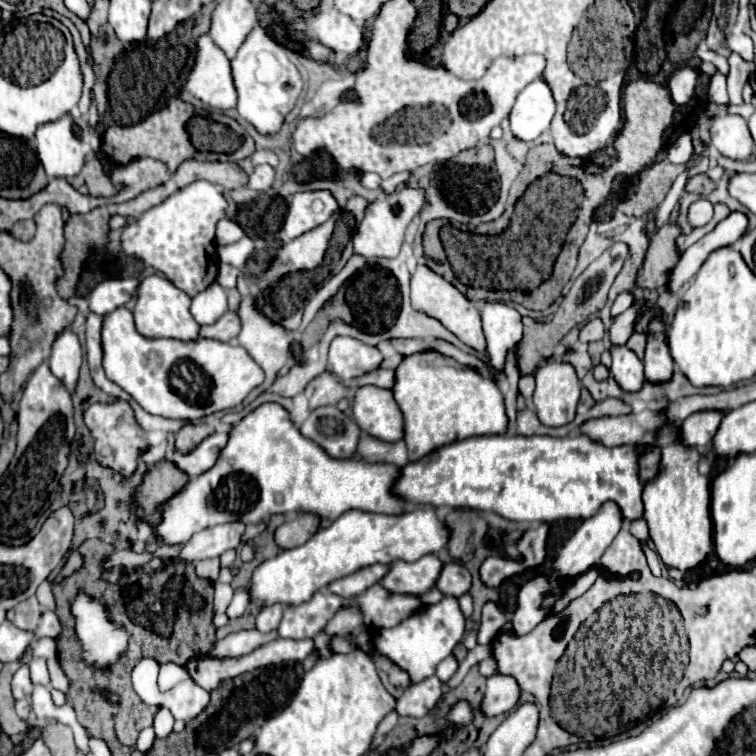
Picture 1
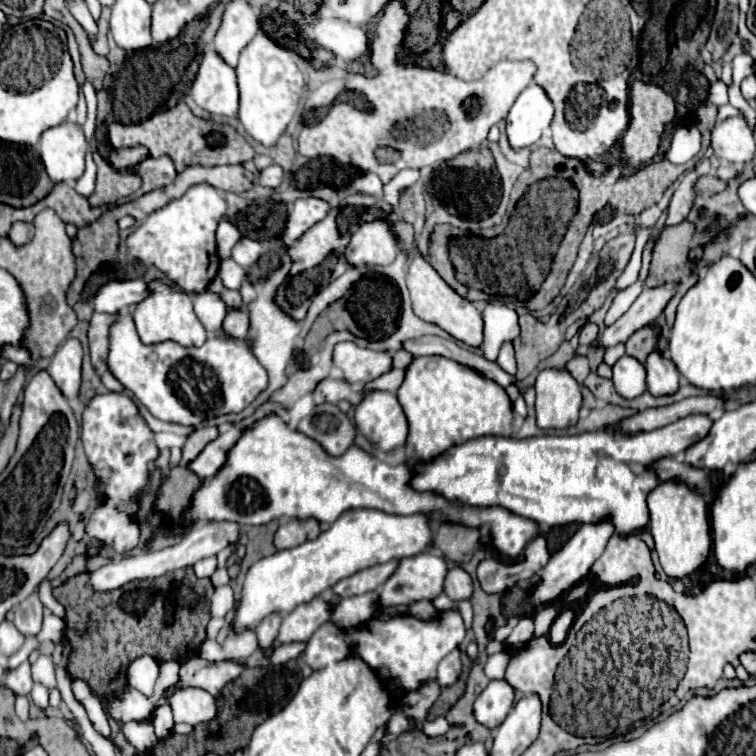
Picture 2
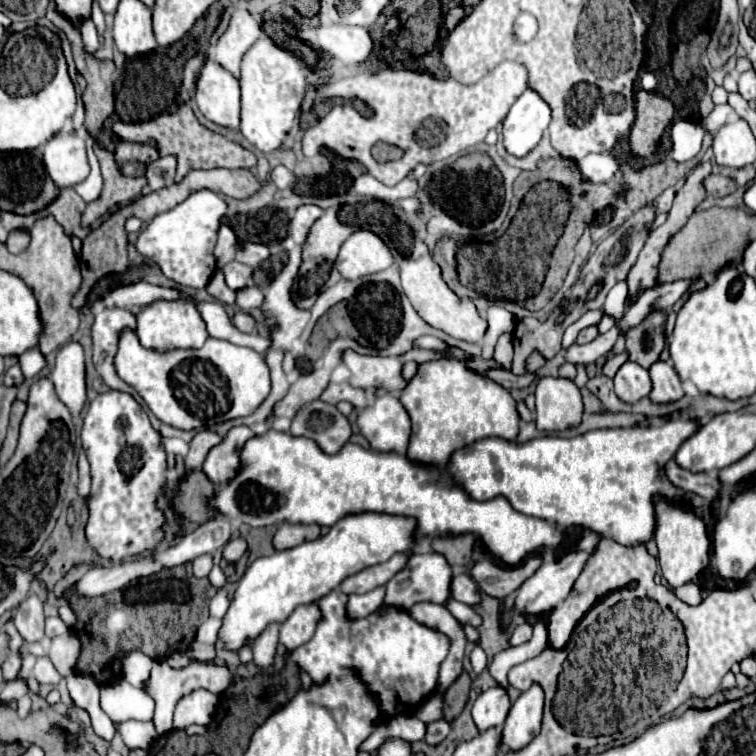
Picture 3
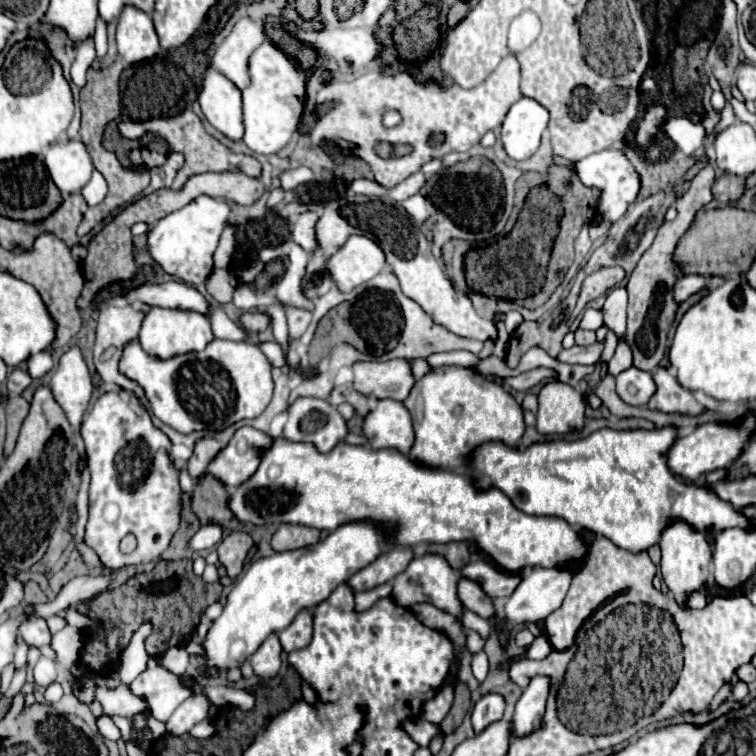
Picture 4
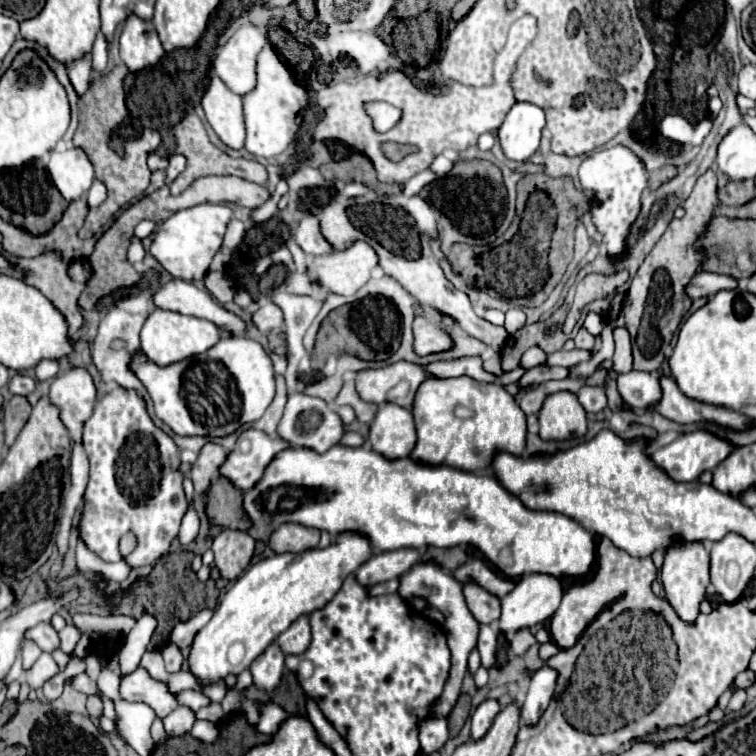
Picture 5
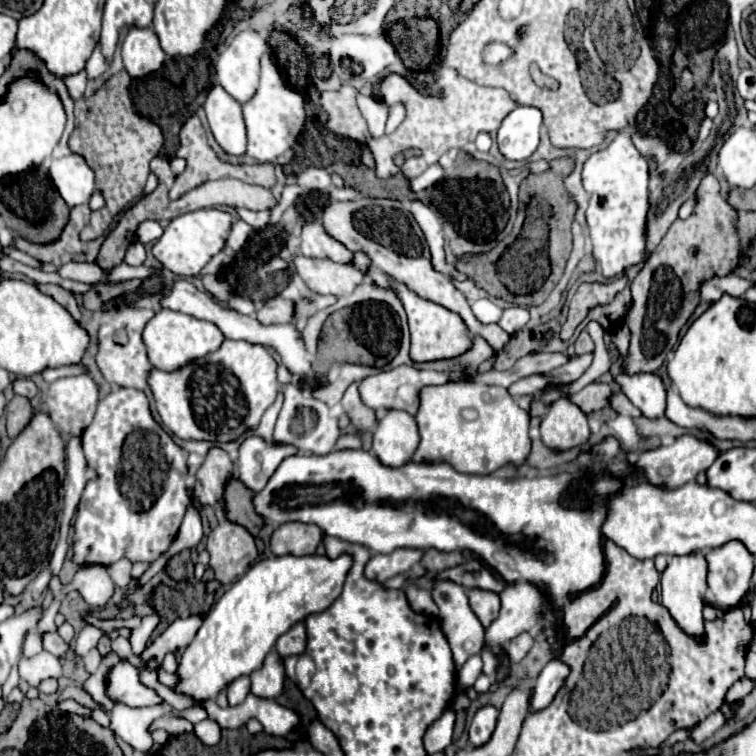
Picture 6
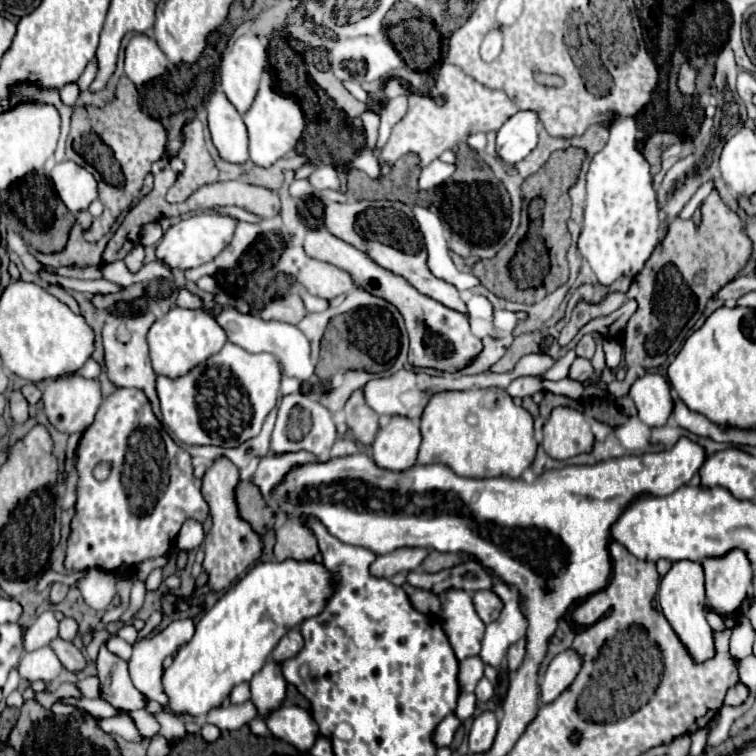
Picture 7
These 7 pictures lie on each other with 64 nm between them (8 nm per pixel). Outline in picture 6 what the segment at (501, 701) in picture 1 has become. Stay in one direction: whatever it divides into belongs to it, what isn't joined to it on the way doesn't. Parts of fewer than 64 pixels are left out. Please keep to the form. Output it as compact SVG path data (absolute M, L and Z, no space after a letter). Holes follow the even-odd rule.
M492 704L482 706L476 714L474 720L470 724L470 744L472 746L482 746L484 742L488 742L488 738L494 732L496 726L496 718L498 718L498 710Z

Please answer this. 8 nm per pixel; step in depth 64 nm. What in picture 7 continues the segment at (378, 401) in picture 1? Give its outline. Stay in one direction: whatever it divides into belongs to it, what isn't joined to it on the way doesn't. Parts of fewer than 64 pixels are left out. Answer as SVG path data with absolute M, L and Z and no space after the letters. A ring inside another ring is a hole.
M390 416L388 424L382 426L372 444L372 458L380 468L394 472L406 470L416 464L420 446L420 426L408 416Z

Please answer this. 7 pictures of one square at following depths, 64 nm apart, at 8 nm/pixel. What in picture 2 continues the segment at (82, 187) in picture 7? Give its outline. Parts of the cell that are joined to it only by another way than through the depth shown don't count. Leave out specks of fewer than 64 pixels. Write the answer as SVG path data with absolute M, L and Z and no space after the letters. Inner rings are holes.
M64 122L40 136L40 158L52 182L78 180L84 174L88 140L78 122Z

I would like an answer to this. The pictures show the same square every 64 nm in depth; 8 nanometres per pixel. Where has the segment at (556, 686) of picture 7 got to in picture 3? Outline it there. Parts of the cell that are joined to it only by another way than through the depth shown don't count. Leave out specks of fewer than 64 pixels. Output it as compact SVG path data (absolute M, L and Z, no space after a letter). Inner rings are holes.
M534 684L512 704L508 718L500 730L502 752L518 752L538 736L542 722L542 706L544 696L538 684Z

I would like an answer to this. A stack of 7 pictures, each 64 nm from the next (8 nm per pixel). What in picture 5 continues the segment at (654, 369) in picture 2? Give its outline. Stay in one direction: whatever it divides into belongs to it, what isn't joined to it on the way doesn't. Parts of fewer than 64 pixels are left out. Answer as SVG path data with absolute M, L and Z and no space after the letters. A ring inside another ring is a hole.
M660 376L660 388L662 388L662 398L650 406L652 412L658 412L674 422L700 422L700 420L712 420L720 426L730 426L730 428L746 428L748 416L734 414L726 408L710 406L704 402L698 402L694 398L688 398L686 394L680 392L678 384L674 382L672 376Z

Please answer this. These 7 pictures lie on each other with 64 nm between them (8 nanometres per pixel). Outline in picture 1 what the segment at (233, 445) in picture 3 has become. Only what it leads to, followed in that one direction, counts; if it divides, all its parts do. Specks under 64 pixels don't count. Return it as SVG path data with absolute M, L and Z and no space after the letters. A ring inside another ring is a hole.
M226 430L214 432L206 436L194 450L182 454L180 450L172 452L172 462L188 476L196 476L198 472L204 472L206 468L214 466L214 460L218 458L218 452L226 444Z

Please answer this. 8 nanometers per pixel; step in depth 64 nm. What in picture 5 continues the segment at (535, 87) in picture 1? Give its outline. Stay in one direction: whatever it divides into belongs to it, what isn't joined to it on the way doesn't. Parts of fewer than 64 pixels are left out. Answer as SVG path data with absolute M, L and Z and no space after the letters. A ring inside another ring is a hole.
M516 102L498 130L498 140L510 160L524 162L540 146L540 134L546 126L546 114L530 102Z

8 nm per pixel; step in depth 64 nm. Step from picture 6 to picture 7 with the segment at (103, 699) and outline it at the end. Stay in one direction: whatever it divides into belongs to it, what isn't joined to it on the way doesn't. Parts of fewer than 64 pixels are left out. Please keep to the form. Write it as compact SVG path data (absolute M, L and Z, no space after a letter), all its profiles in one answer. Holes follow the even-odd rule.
M90 676L90 678L84 678L78 682L78 688L80 692L86 696L86 698L98 698L100 696L100 680L98 676Z

